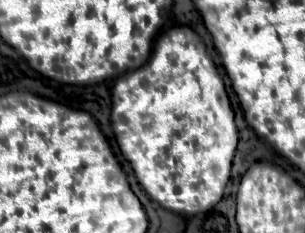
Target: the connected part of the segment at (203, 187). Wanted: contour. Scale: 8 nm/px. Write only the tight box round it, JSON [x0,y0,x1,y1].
[112,26,238,216]

